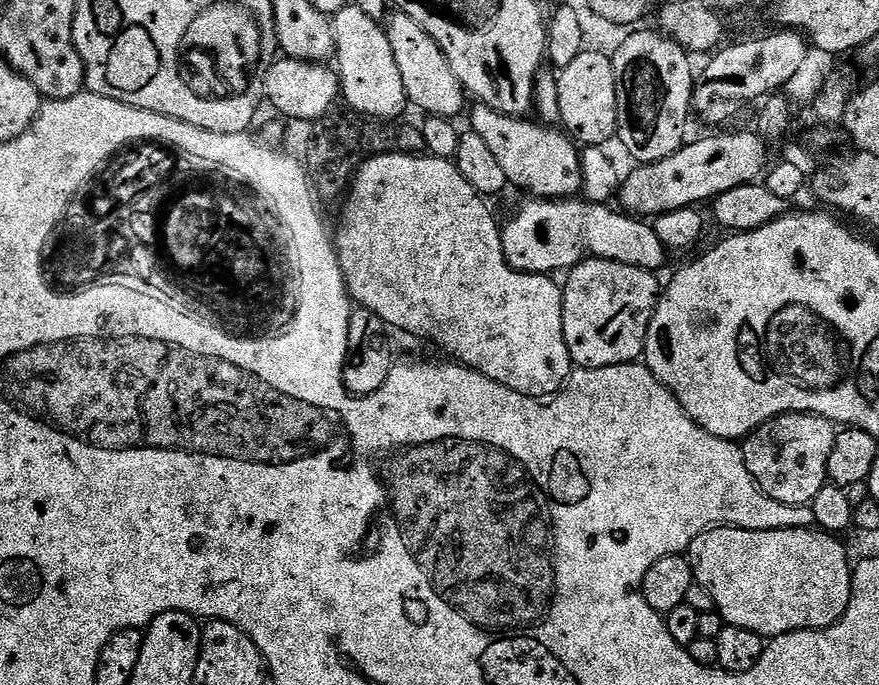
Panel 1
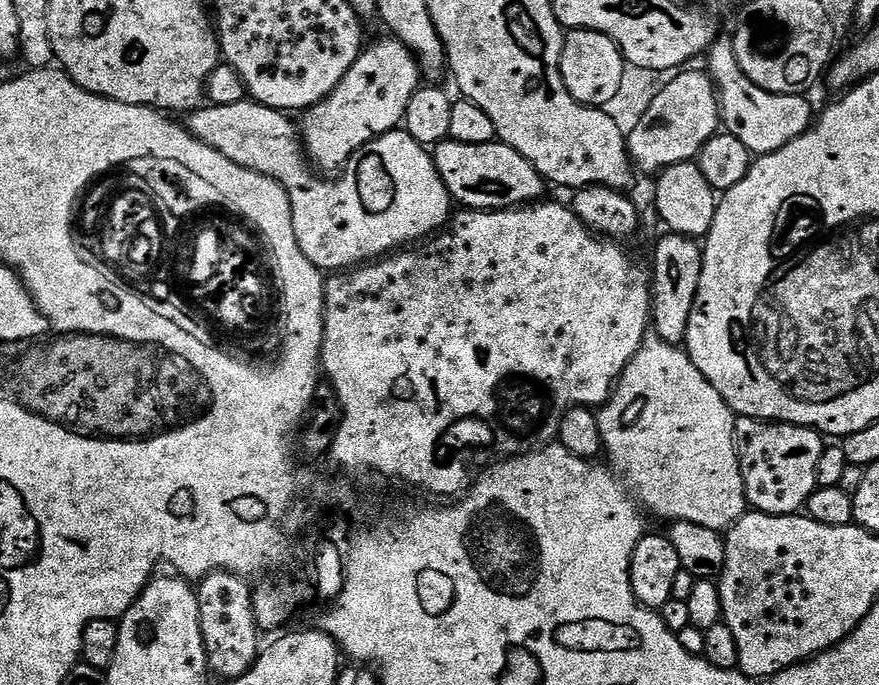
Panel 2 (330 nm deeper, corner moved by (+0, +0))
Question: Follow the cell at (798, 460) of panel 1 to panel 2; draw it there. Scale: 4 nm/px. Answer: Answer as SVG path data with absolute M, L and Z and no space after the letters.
M739 417L736 420L736 456L740 460L749 505L755 511L775 516L799 513L818 487L818 458L822 458L825 447L825 437L814 428Z

